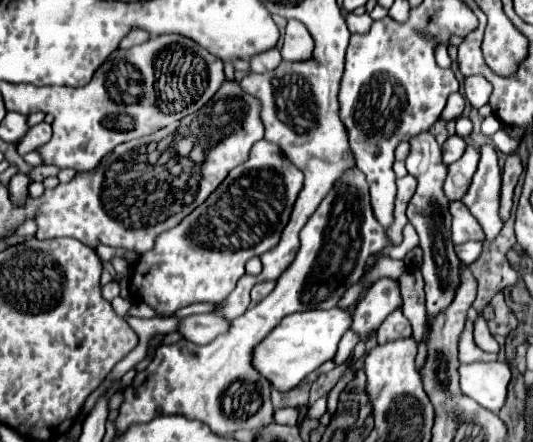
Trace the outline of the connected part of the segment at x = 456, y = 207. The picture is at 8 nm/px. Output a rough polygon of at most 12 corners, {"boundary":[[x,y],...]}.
{"boundary":[[461,200],[451,202],[453,244],[484,241],[475,222]]}

